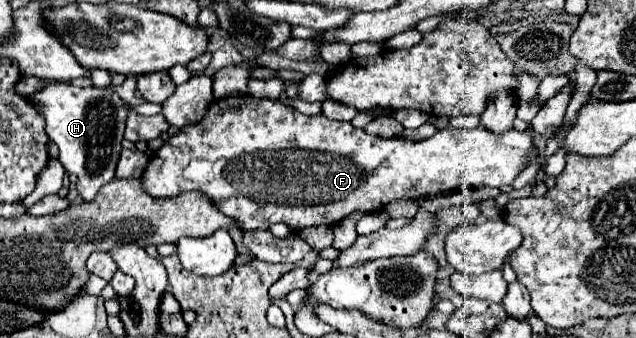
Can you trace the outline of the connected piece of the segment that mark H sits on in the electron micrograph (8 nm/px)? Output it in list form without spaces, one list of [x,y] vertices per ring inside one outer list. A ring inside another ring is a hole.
[[[43,79],[45,87],[35,91],[29,101],[31,105],[45,117],[47,125],[47,137],[59,147],[59,161],[65,167],[69,175],[77,177],[77,191],[85,199],[85,195],[97,195],[97,191],[115,179],[115,167],[121,153],[121,141],[123,141],[123,129],[127,119],[127,107],[123,105],[123,99],[115,93],[113,87],[99,89],[99,87],[75,87],[69,85],[69,81],[57,81],[57,79]]]

